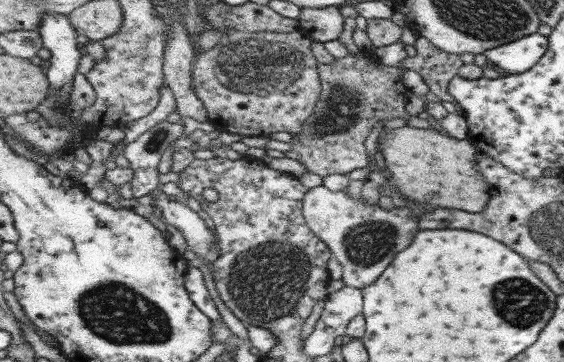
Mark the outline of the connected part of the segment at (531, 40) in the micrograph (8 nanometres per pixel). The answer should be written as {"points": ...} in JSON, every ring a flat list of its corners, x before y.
{"points":[[539,32,527,34,513,42,484,50,490,66,499,66,509,75,529,70,547,50,547,39]]}

